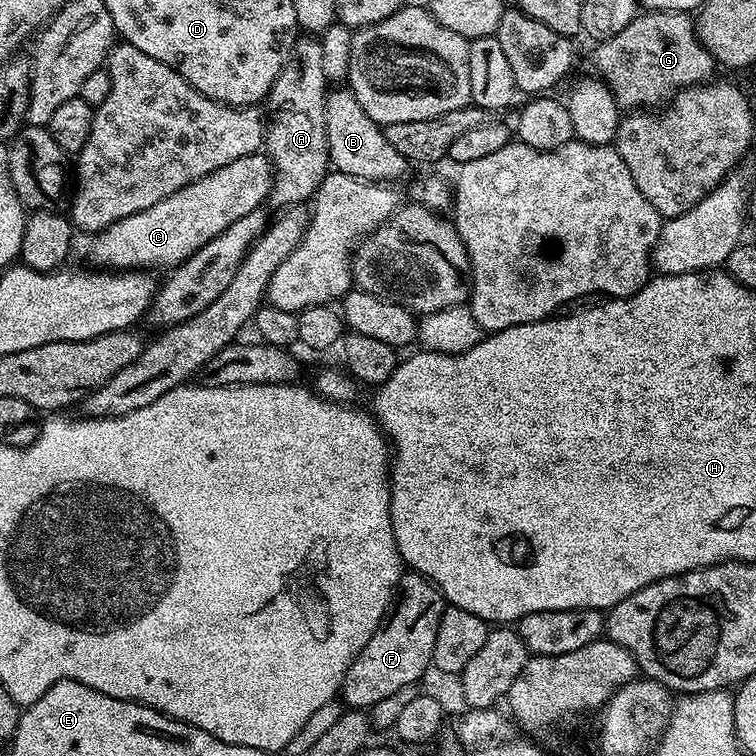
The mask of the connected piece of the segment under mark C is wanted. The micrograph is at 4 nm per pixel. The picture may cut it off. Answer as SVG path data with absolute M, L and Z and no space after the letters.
M267 155L243 156L222 170L211 172L198 182L162 198L130 218L114 222L92 240L93 265L104 270L171 270L183 260L189 260L206 242L226 230L238 218L261 207L272 195L272 161Z

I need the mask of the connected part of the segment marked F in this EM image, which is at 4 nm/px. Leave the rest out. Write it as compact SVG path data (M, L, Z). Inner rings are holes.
M408 570L396 583L390 611L385 615L379 630L362 646L362 654L354 658L344 679L342 700L349 709L371 710L382 698L402 690L402 686L420 684L424 671L432 668L434 638L438 638L438 622L446 607L440 589L426 577Z

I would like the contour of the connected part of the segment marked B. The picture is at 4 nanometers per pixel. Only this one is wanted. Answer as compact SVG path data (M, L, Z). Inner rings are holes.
M340 86L329 91L326 102L326 134L328 135L328 158L337 172L345 172L359 180L373 182L396 182L410 169L410 162L386 142L383 127L372 121L370 114L362 110L355 96L347 87Z

